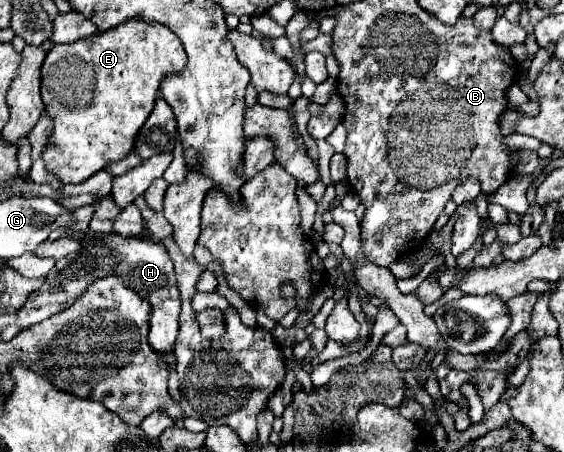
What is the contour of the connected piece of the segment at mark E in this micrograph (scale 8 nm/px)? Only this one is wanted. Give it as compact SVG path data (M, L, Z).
M140 19L126 21L116 29L72 45L54 45L42 65L42 101L54 121L52 145L42 155L46 169L58 175L62 183L82 183L106 165L130 155L140 127L154 109L162 79L182 71L182 67L186 67L186 51L180 39L168 27L150 25Z

